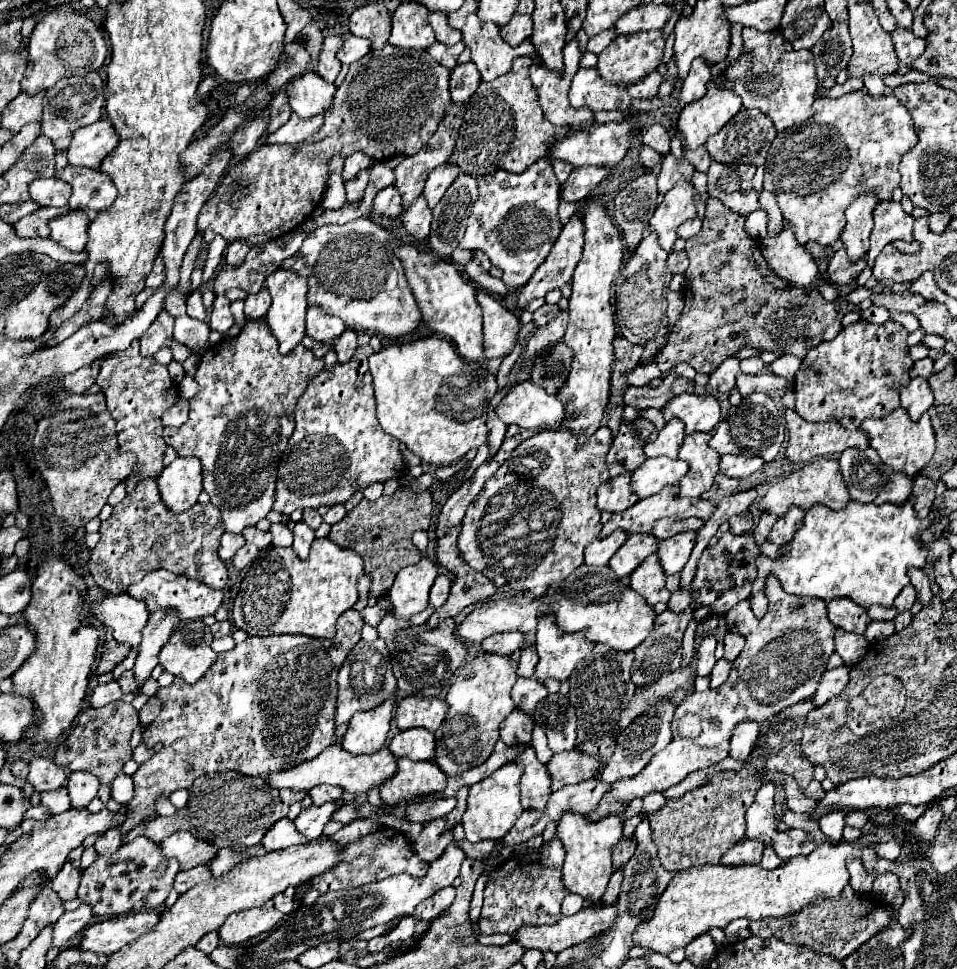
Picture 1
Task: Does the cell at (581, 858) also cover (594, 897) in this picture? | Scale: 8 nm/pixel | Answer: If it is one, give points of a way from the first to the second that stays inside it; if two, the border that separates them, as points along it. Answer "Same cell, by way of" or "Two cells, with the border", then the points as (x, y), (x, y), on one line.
Same cell, by way of (582, 878)

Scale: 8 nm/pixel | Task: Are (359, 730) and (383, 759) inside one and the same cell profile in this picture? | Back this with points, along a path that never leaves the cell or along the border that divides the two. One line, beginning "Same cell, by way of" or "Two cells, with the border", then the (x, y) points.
Two cells, with the border (341, 744), (345, 751), (353, 755), (374, 753), (385, 744)

